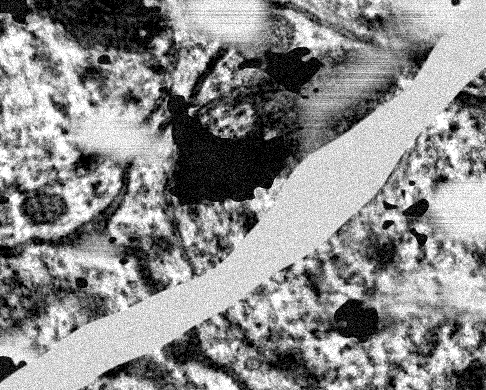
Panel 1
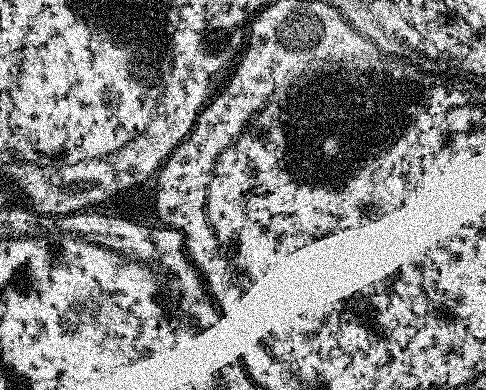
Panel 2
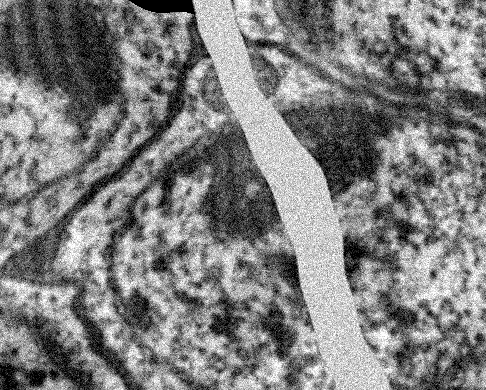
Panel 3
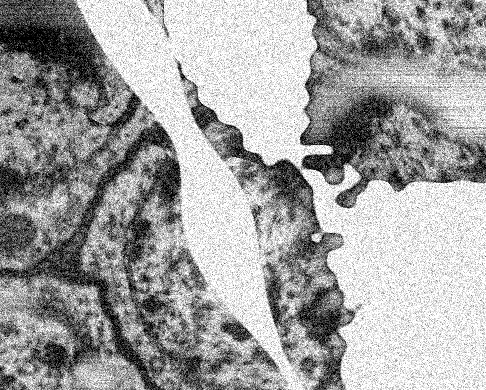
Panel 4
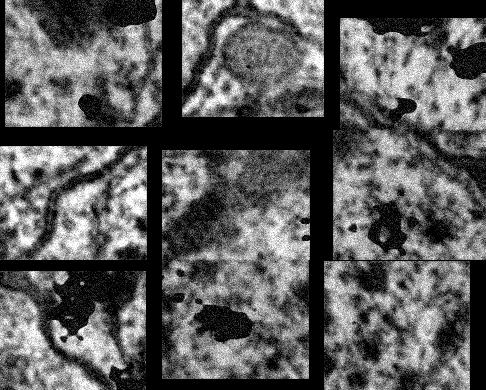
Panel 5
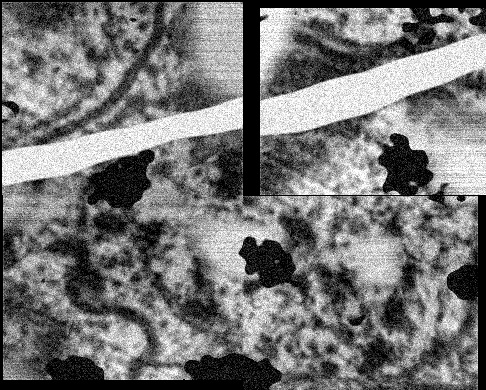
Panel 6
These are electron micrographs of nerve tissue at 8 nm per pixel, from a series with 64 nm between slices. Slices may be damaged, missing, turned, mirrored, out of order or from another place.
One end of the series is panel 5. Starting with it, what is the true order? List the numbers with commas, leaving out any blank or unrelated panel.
5, 6, 1, 4, 3, 2

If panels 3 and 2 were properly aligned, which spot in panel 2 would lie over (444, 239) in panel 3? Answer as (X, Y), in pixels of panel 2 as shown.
(479, 247)

